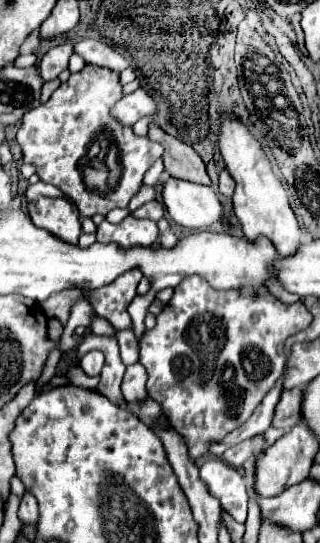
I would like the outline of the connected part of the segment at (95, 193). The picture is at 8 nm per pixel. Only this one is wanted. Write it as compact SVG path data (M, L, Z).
M85 65L81 71L61 83L47 103L31 109L17 131L17 143L23 151L23 163L31 163L43 183L59 187L81 211L81 217L93 217L95 213L109 213L115 207L127 207L131 197L141 189L145 171L163 155L163 147L147 137L133 133L129 125L119 123L111 115L111 107L123 97L119 73L109 67Z

